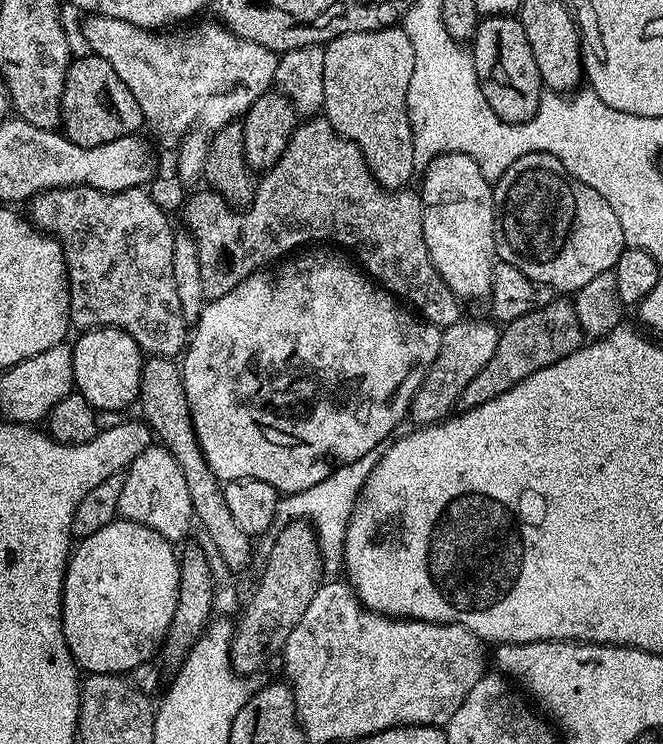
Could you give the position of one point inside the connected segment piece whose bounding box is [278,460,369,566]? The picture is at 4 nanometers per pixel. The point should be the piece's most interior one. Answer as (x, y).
(328, 507)

